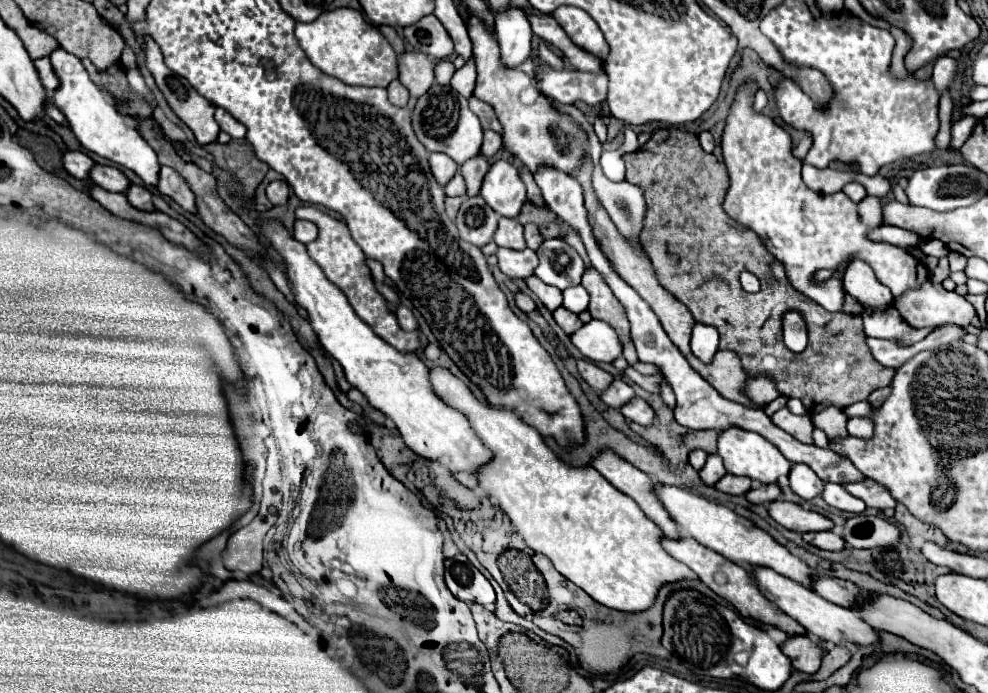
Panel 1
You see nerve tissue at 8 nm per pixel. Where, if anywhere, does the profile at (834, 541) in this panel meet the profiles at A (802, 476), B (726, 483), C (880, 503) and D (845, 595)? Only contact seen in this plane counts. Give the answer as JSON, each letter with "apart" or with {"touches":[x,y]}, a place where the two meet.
{"A":"apart","B":"apart","C":"apart","D":"apart"}

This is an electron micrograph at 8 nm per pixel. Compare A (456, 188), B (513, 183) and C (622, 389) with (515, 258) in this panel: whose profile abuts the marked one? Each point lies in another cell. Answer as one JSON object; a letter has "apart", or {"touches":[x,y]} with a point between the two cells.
{"A":"apart","B":"apart","C":"apart"}

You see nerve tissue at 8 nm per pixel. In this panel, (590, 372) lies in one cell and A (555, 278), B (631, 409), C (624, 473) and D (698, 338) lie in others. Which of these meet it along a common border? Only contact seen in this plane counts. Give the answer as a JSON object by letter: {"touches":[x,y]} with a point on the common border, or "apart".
{"A":"apart","B":"apart","C":"apart","D":"apart"}

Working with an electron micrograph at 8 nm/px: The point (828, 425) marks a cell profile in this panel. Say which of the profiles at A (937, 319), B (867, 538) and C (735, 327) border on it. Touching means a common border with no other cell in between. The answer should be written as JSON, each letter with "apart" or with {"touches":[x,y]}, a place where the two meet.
{"A":"apart","B":"apart","C":{"touches":[829,406]}}

